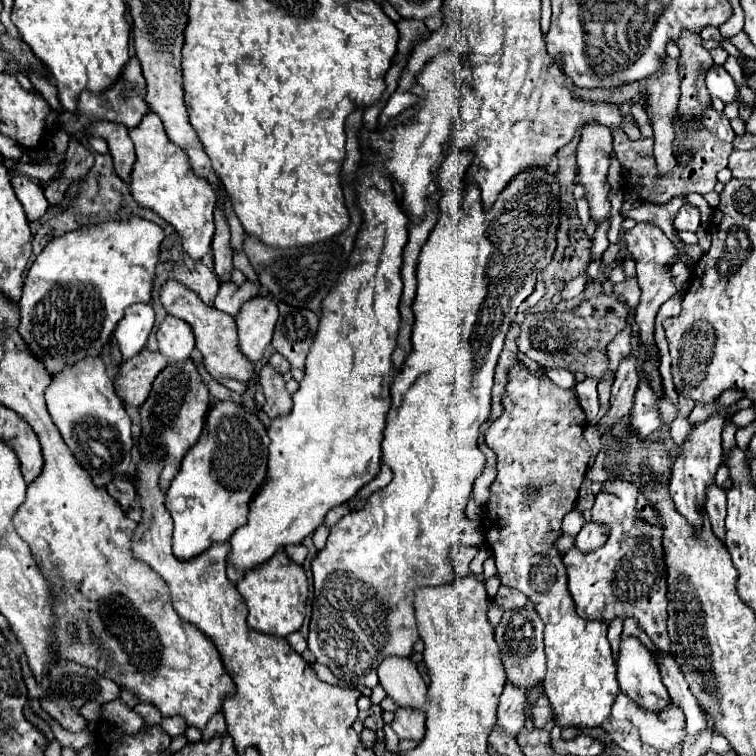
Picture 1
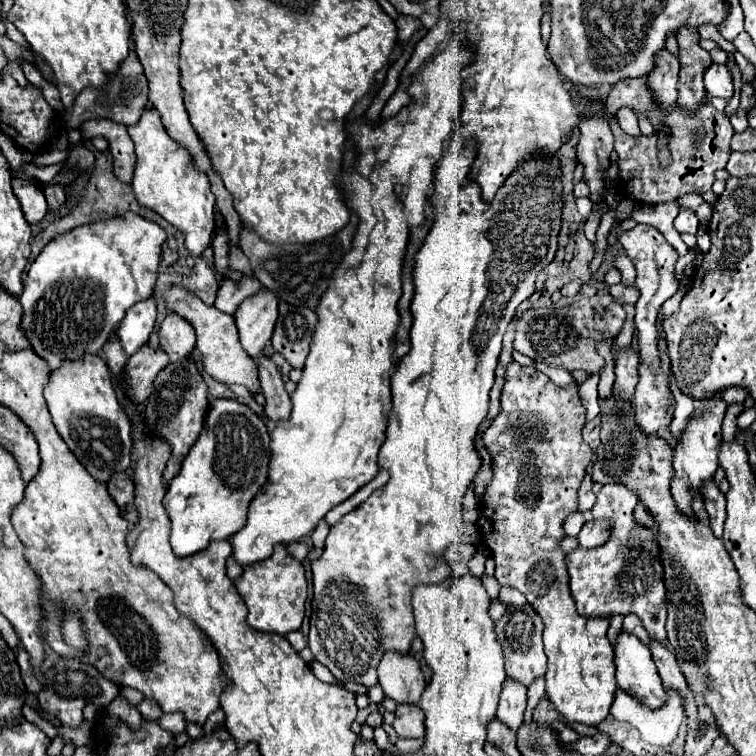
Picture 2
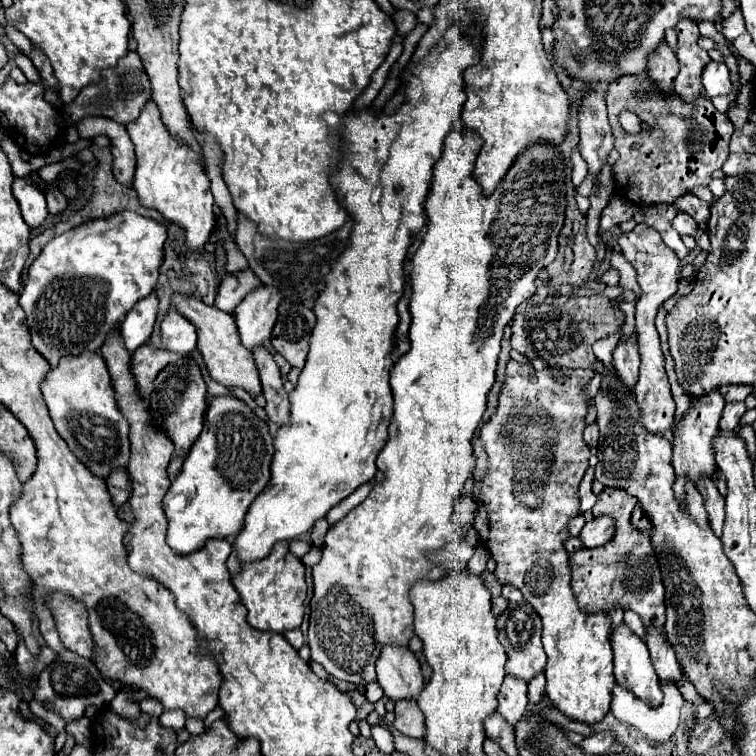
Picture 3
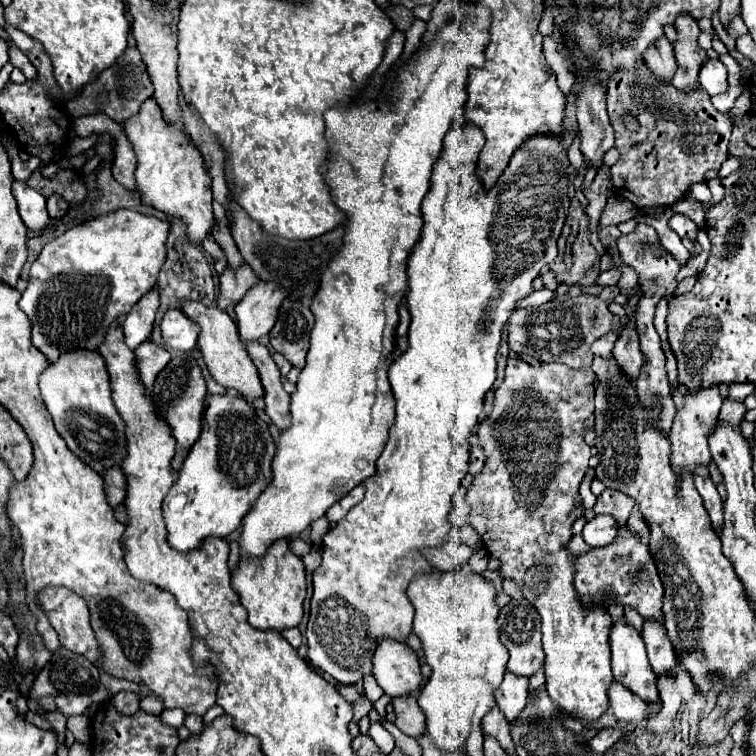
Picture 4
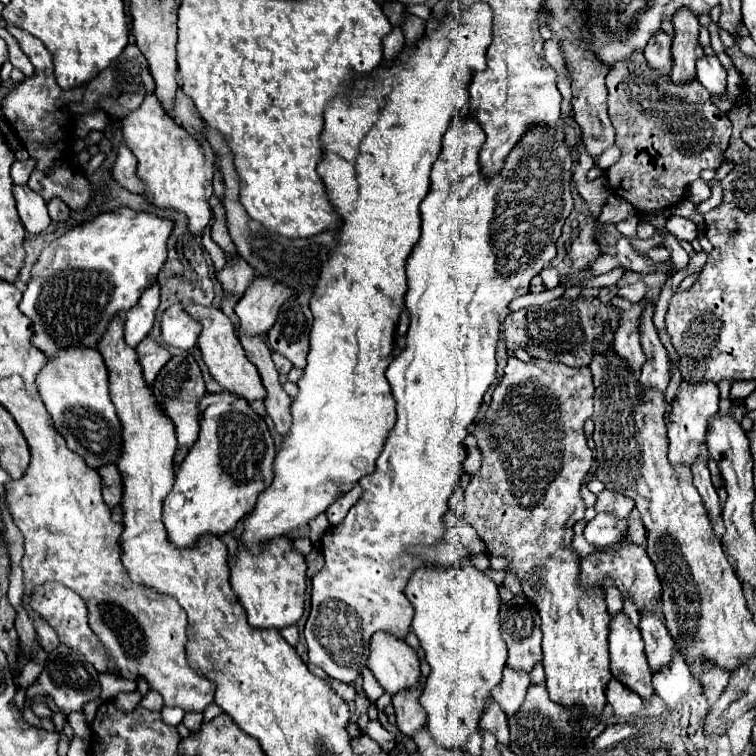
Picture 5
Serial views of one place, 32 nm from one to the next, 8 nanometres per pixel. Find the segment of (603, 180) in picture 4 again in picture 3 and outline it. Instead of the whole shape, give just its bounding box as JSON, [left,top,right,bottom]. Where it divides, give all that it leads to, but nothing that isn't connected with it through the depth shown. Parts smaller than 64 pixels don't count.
[586,164,615,265]

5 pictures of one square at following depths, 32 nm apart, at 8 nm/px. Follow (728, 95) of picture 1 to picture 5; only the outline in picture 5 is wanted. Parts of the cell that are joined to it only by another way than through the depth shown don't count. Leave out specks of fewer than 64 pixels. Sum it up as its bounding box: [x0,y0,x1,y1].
[696,56,726,94]

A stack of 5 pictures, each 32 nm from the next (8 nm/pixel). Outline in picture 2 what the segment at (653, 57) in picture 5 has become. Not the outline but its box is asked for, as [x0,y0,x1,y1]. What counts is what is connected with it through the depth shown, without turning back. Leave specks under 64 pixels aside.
[648,48,680,108]

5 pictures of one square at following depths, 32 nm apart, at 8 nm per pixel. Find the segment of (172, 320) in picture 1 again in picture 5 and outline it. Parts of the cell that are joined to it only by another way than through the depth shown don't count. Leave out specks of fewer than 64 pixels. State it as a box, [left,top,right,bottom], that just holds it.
[162,304,200,350]

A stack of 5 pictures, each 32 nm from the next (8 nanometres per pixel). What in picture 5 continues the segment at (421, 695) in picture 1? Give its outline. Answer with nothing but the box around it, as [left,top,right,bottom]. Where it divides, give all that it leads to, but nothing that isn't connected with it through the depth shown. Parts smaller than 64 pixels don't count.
[368,632,420,694]

